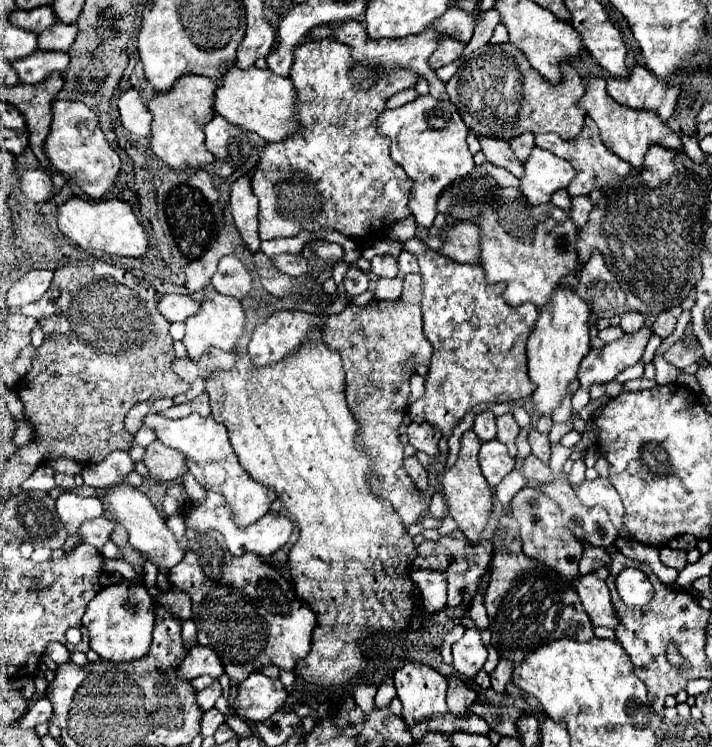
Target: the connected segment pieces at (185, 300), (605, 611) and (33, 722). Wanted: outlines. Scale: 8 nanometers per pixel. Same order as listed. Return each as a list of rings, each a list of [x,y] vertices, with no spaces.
[[[164,294],[158,298],[158,310],[168,322],[184,322],[188,316],[198,312],[200,304],[184,294]]]
[[[602,566],[590,574],[578,576],[574,586],[576,586],[576,592],[580,594],[580,600],[592,624],[616,628],[616,610],[610,600],[606,578],[608,578],[608,568]]]
[[[40,698],[36,704],[30,706],[30,710],[16,722],[18,728],[36,728],[42,722],[48,722],[48,716],[52,712],[52,704],[46,698]]]

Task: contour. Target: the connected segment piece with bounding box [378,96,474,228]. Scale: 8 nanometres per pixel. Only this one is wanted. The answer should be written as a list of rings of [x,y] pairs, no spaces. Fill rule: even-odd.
[[[418,96],[400,108],[384,110],[378,118],[378,130],[382,136],[390,138],[392,158],[396,158],[414,182],[408,206],[416,218],[416,224],[430,228],[436,218],[436,200],[442,188],[474,170],[472,152],[466,144],[468,126],[452,102],[434,100],[432,96]]]

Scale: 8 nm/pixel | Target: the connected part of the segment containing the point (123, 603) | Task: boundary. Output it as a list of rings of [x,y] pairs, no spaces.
[[[120,580],[98,592],[86,608],[82,624],[90,632],[90,648],[108,662],[132,662],[142,658],[152,642],[154,600],[142,580]]]

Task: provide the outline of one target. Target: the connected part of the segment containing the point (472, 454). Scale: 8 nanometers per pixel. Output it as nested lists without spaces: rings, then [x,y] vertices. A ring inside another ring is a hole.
[[[472,430],[464,432],[464,436],[462,436],[462,450],[458,454],[458,460],[454,462],[454,466],[450,466],[450,468],[446,468],[442,472],[442,480],[440,480],[442,494],[446,498],[450,516],[454,518],[458,528],[472,542],[478,542],[478,536],[484,530],[486,520],[488,520],[488,512],[492,508],[492,492],[490,492],[488,482],[484,480],[480,464],[478,464],[478,450],[480,450],[480,446],[482,446],[482,442],[478,440],[478,436]]]

